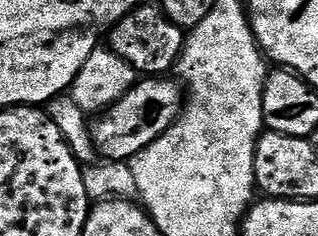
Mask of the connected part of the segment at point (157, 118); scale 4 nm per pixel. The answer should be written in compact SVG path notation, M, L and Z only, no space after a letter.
M141 78L133 85L133 88L117 104L106 108L92 121L91 131L93 133L93 145L98 157L105 162L129 162L133 157L139 155L144 148L151 146L166 132L169 127L177 121L177 117L183 111L183 88L176 79L173 78Z

